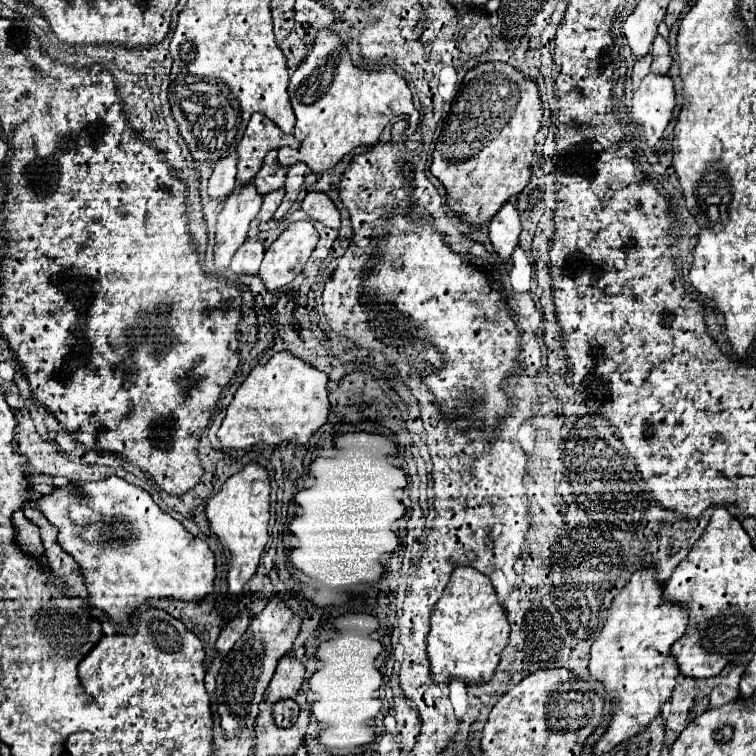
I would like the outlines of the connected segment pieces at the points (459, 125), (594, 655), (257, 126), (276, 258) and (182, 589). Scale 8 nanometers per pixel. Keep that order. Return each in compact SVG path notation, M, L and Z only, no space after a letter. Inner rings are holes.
M479 63L477 67L467 71L453 103L471 103L471 107L449 109L433 151L431 173L447 189L449 209L469 225L481 227L483 223L489 223L507 201L511 201L513 197L517 199L531 179L535 135L541 129L543 117L539 89L533 81L529 81L523 73L507 63Z
M639 569L631 575L629 583L613 597L613 603L609 607L609 615L605 619L605 625L601 629L601 635L595 639L591 645L591 661L589 661L589 671L591 675L605 685L607 697L615 705L615 713L611 717L609 729L605 735L597 741L595 753L607 753L621 741L633 737L635 733L643 731L657 715L661 705L671 697L673 687L675 687L675 677L679 673L679 667L675 663L675 657L671 655L671 645L683 637L689 621L689 605L685 603L671 603L663 599L663 585L653 579L655 573L653 569Z
M253 113L247 131L243 139L239 141L239 163L237 163L237 181L249 183L253 181L255 173L261 169L263 157L271 149L281 149L283 145L289 145L293 149L299 147L299 141L293 135L283 133L271 119L267 119L261 113Z
M309 221L291 223L265 251L261 263L261 279L269 291L291 283L307 263L319 241L319 233Z
M109 477L101 483L71 483L55 489L53 495L37 499L35 505L47 521L59 529L61 547L67 547L73 559L81 565L89 591L89 603L103 609L119 625L129 625L131 615L149 599L197 603L215 591L215 557L207 541L193 537L179 521L163 513L147 491L125 483L121 477Z

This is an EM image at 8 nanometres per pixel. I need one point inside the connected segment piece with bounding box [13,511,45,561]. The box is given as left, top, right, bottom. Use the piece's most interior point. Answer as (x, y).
(28, 535)

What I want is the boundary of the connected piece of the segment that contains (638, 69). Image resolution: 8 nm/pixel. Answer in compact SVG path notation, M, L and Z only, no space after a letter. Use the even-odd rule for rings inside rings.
M647 53L645 57L641 57L641 59L637 59L635 61L635 69L633 69L633 85L637 87L639 83L641 83L641 79L649 73L649 65L651 65L651 55Z

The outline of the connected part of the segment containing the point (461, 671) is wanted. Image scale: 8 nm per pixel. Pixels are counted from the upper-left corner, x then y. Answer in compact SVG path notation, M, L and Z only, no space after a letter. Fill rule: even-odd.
M459 565L431 611L431 631L427 635L427 653L431 661L431 675L437 683L461 679L467 685L481 685L491 679L499 663L501 651L509 641L509 621L505 609L497 601L495 587L489 577L475 567Z

